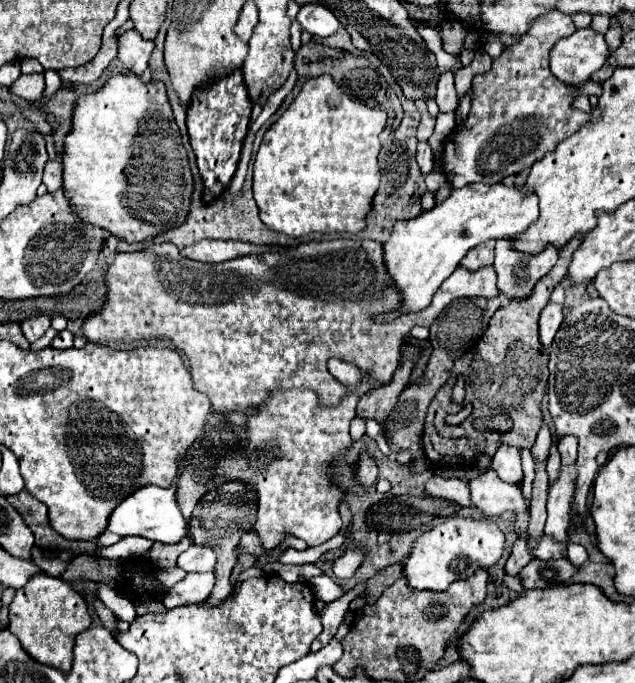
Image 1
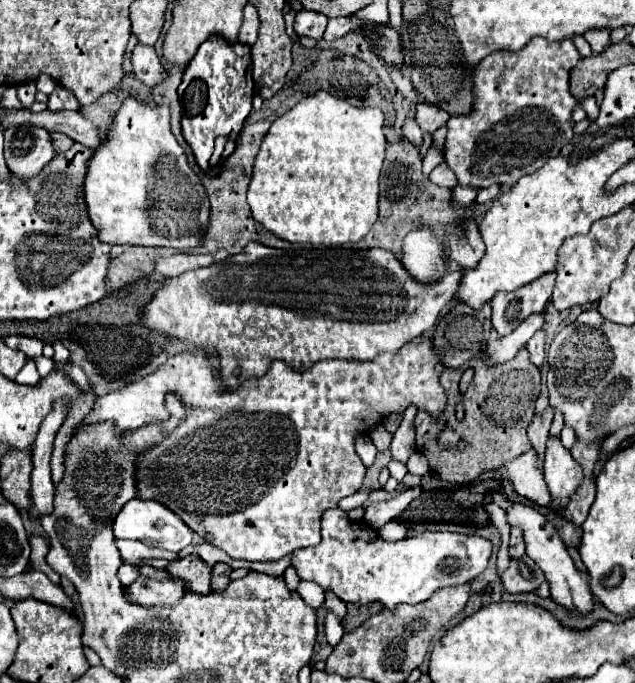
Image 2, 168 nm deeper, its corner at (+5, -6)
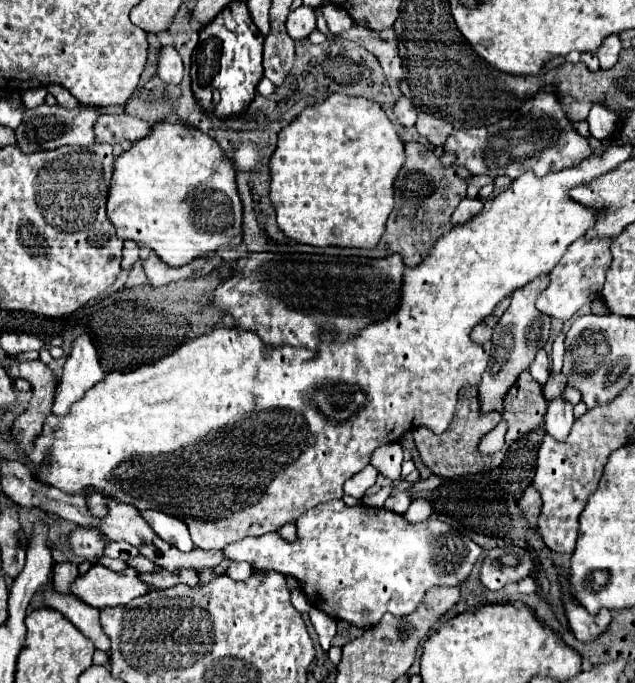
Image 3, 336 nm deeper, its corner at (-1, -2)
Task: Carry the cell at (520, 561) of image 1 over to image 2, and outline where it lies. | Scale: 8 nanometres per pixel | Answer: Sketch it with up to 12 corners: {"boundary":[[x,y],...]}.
{"boundary":[[520,526],[510,532],[510,556],[524,556],[526,544]]}

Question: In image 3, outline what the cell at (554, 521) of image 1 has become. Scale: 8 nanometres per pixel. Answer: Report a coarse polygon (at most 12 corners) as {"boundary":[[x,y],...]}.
{"boundary":[[564,398],[548,402],[544,428],[564,442],[572,430],[572,406]]}

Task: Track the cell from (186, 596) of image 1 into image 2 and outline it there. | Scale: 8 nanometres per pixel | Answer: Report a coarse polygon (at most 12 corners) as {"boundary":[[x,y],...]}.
{"boundary":[[136,578],[124,586],[128,602],[176,604],[182,580]]}

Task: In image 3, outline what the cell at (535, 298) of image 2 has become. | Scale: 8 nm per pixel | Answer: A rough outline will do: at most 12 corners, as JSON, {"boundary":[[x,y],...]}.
{"boundary":[[546,280],[512,294],[494,326],[478,386],[482,412],[506,390],[546,344],[550,318],[536,310]]}

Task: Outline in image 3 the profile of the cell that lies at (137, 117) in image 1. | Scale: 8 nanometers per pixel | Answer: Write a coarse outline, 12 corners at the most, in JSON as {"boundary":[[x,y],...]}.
{"boundary":[[184,120],[114,158],[106,214],[166,264],[236,246],[234,166]]}

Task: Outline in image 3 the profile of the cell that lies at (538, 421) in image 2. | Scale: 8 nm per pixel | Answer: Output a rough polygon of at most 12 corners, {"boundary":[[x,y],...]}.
{"boundary":[[552,374],[546,382],[544,398],[554,400],[562,396],[566,378]]}

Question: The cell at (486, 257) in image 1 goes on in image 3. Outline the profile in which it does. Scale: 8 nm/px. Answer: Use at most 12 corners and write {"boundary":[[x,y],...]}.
{"boundary":[[464,198],[452,214],[452,226],[462,226],[482,210],[482,200]]}

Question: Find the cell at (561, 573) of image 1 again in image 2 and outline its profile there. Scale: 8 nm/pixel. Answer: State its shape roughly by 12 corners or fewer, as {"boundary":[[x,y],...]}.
{"boundary":[[524,556],[500,574],[506,592],[532,592],[544,572]]}

